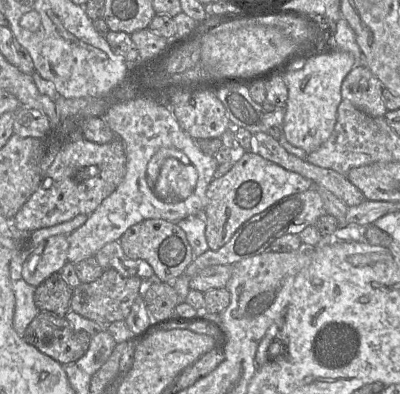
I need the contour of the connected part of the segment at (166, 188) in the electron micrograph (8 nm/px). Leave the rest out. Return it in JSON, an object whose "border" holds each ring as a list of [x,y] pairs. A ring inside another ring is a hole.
{"border":[[[167,158],[163,162],[156,180],[155,195],[165,203],[173,204],[181,202],[192,194],[197,183],[197,179],[197,170],[191,163],[186,165],[176,158]]]}

